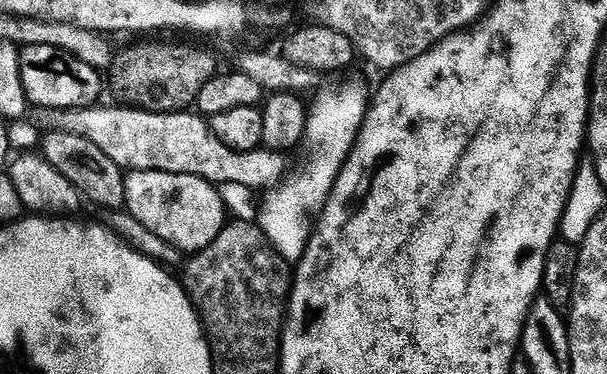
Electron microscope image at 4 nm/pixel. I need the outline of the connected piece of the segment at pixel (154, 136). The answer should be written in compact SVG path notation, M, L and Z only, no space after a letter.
M60 109L50 114L52 126L55 129L65 129L82 137L88 137L97 142L107 154L117 162L124 171L161 171L162 173L176 173L177 175L197 175L201 179L211 182L216 187L225 184L235 184L235 179L227 175L227 165L235 161L237 155L227 151L227 144L223 138L213 139L207 132L210 124L202 116L191 111L150 111L138 113L131 109Z

